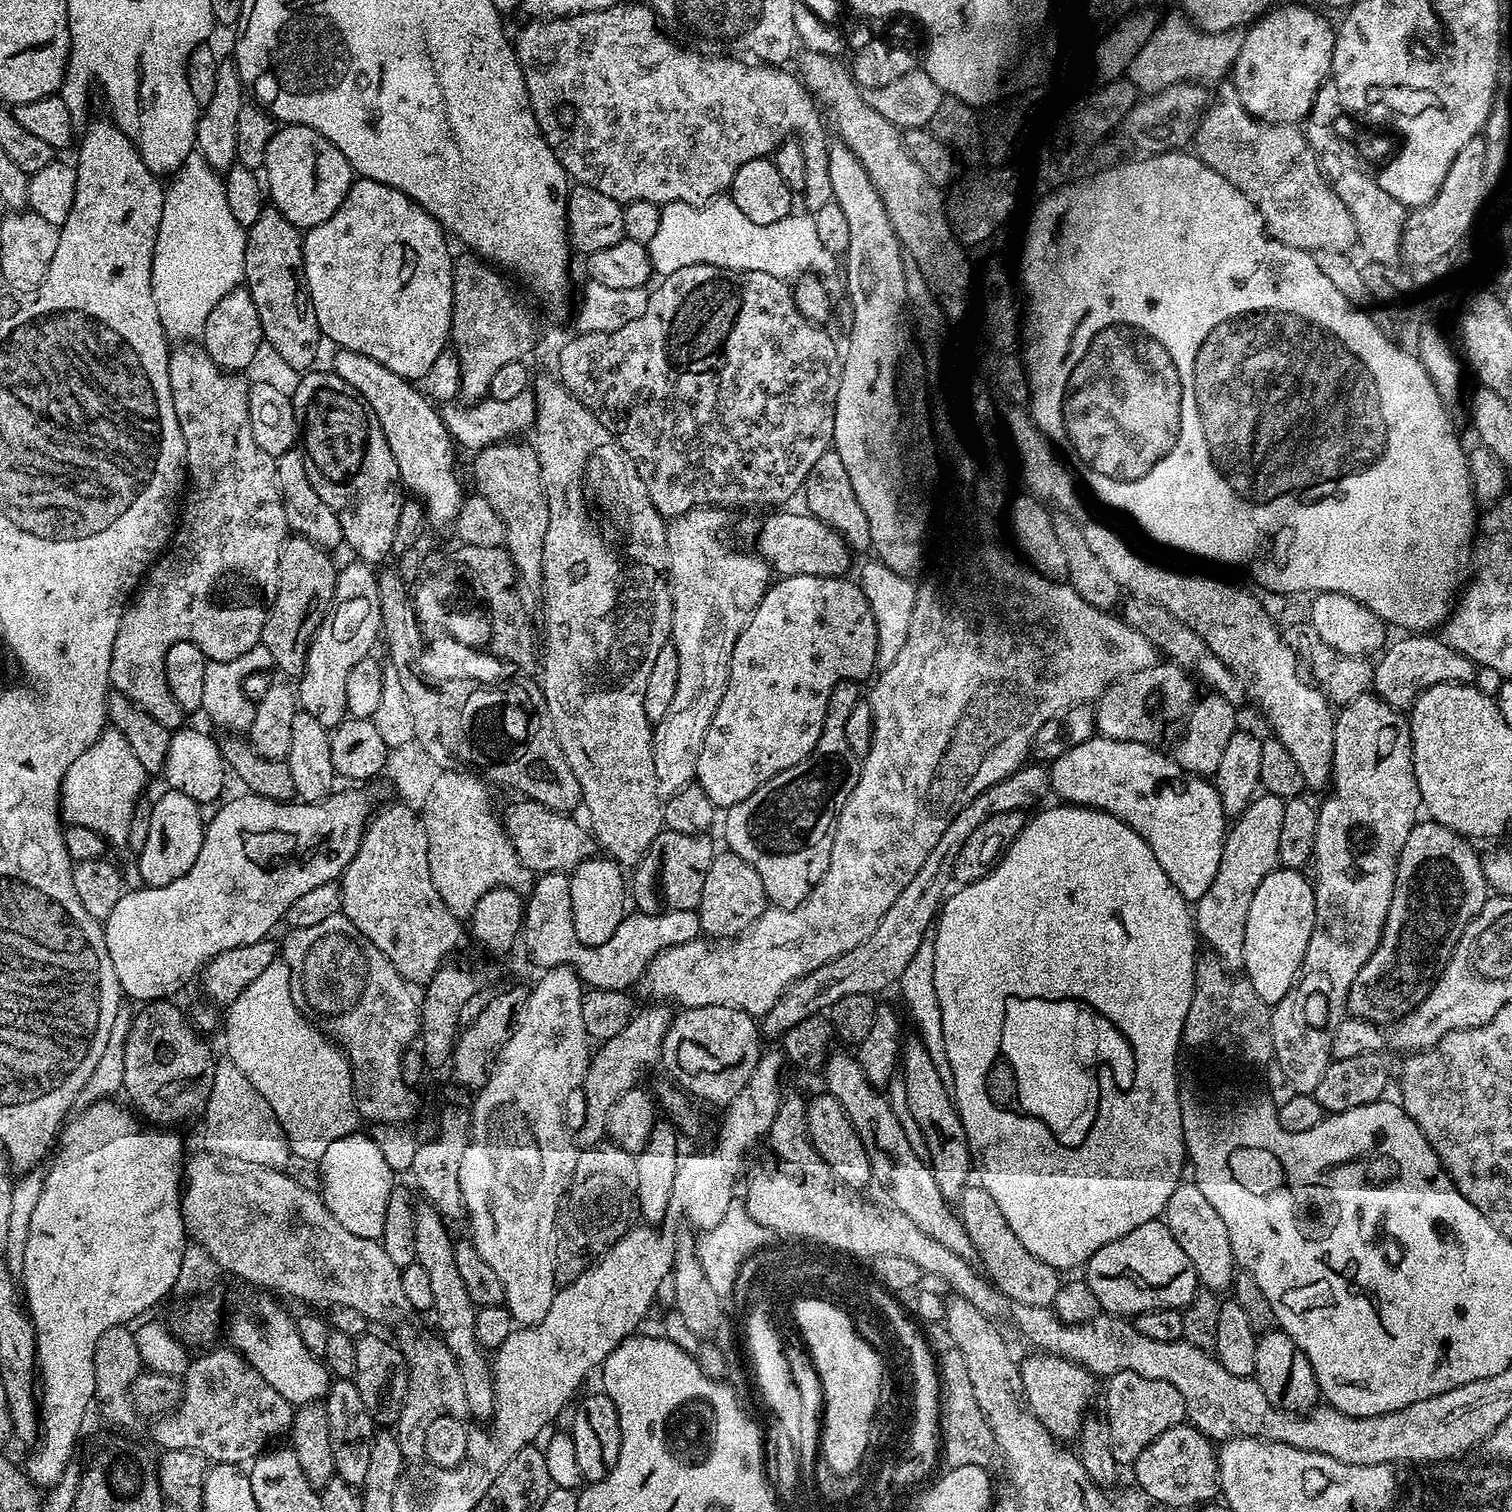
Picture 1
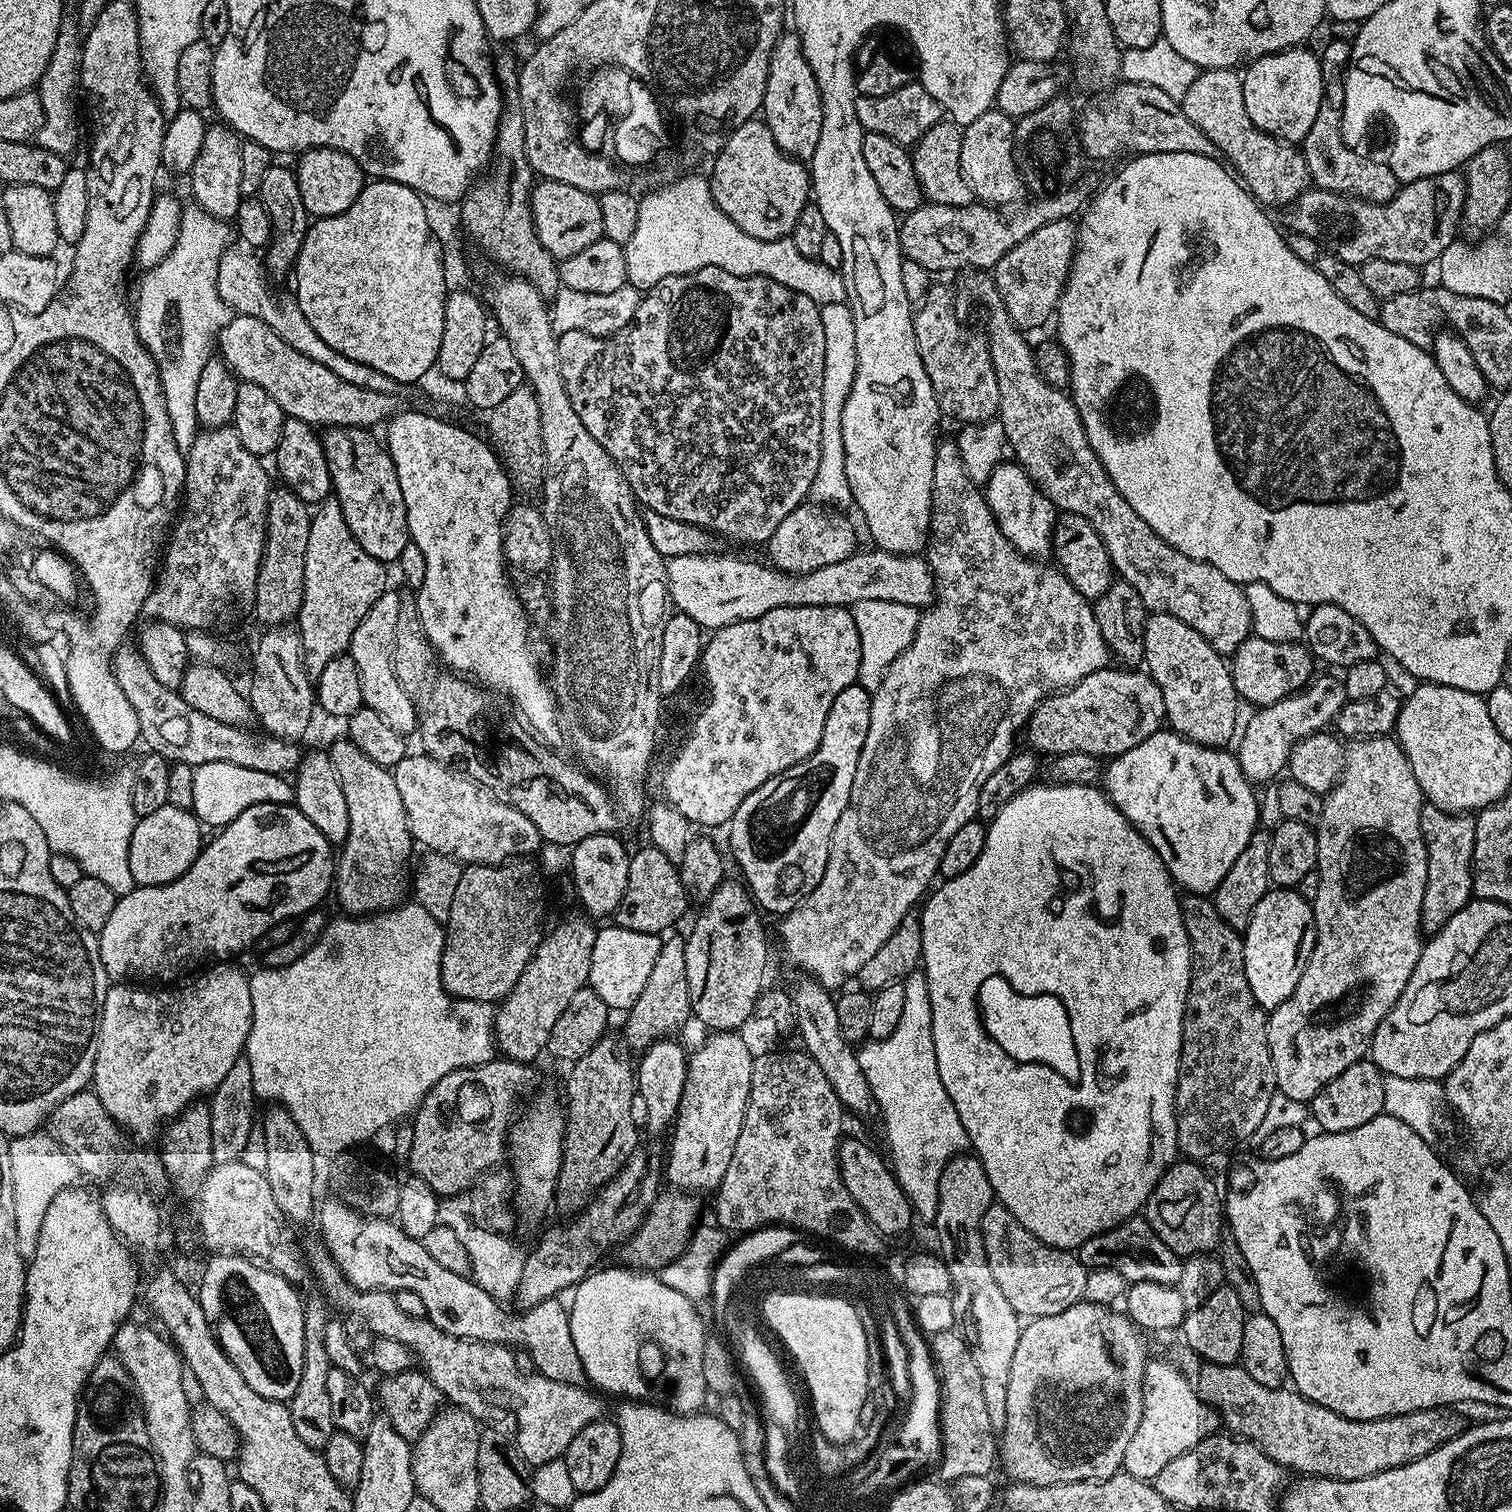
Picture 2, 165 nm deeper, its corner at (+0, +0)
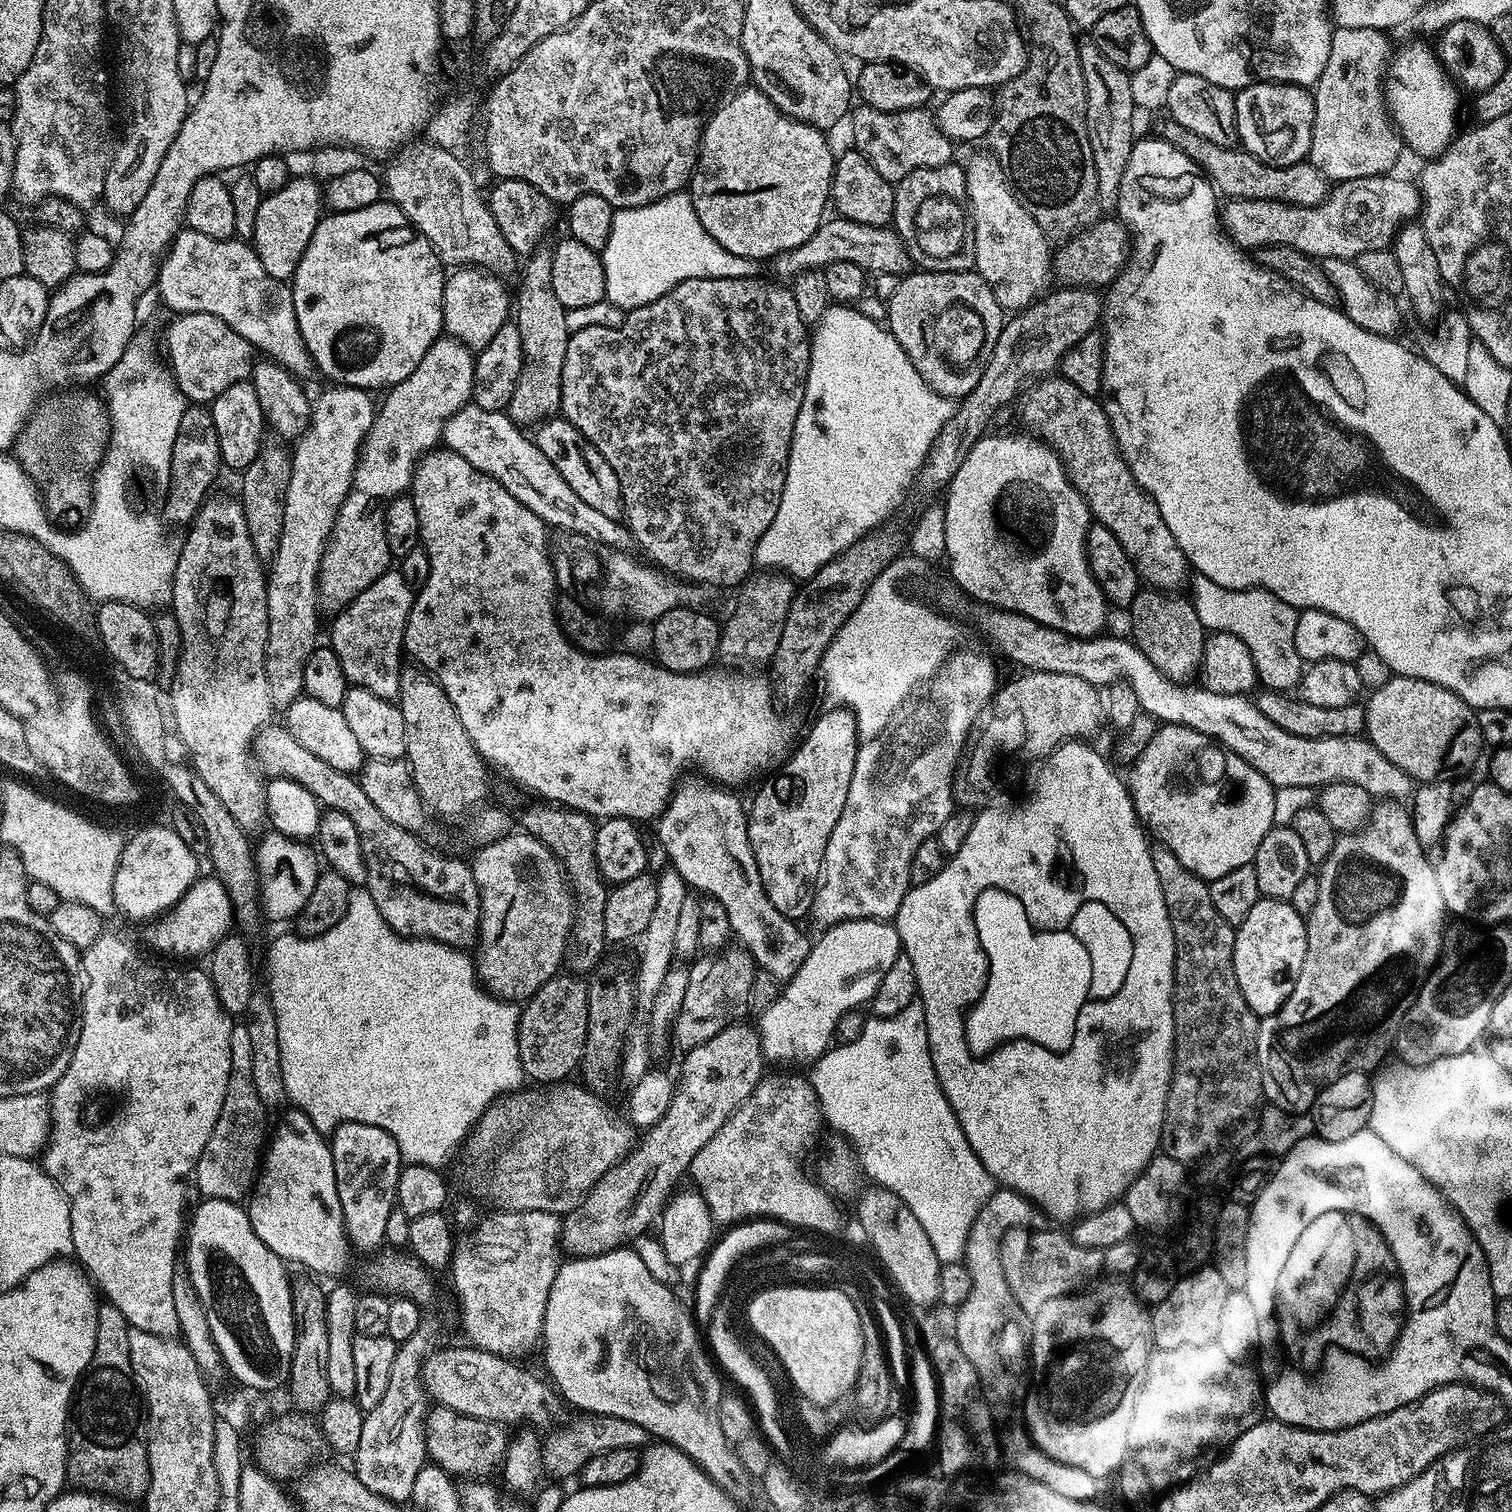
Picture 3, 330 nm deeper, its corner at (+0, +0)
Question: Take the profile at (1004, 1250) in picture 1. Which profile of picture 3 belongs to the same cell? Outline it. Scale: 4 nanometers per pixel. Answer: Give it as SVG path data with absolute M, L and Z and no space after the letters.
M1011 1228L1000 1242L1002 1274L1006 1274L1006 1286L1010 1286L1010 1294L1014 1294L1021 1313L1036 1312L1050 1298L1079 1293L1087 1280L1101 1275L1104 1267L1101 1249L1083 1248L1073 1242L1071 1235L1052 1231Z

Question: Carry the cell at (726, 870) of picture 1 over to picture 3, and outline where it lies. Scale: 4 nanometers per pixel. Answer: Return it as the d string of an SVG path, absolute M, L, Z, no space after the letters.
M725 947L715 954L701 955L691 961L688 968L686 998L682 998L680 1014L675 1017L670 1029L671 1039L680 1050L702 1046L702 1042L710 1042L714 1034L737 1023L743 1017L740 1015L749 1011L748 995L758 965L743 947L730 947Z

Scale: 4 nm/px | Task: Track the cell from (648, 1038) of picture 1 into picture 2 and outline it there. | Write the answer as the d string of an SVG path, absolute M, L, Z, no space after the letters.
M665 939L658 950L658 958L655 959L651 969L650 978L647 979L646 988L634 1002L632 1008L626 1012L628 1021L624 1024L624 1036L629 1049L643 1050L673 1035L672 1032L679 1024L684 1024L692 1016L690 1006L690 986L686 983L686 950L684 940Z

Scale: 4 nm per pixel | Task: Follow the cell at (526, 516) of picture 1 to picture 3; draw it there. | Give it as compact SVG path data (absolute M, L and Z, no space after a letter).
M537 250L523 264L520 290L514 294L514 322L518 326L518 334L522 334L524 361L522 374L518 374L518 386L514 386L514 398L510 398L506 413L516 425L539 426L560 412L562 362L566 362L570 333L566 326L566 310L554 295L551 251Z

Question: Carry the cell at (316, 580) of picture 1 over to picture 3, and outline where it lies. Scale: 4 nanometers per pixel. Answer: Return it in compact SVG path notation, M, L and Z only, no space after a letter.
M263 445L259 456L246 469L243 469L240 501L247 520L247 530L261 563L271 563L281 544L282 526L285 522L284 496L289 488L292 473L292 459L288 450Z

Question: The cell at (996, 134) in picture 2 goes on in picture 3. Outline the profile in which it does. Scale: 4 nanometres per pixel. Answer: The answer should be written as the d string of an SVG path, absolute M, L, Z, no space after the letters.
M991 154L976 156L964 168L966 190L968 191L968 206L972 217L974 230L974 250L976 251L975 271L990 286L994 298L1005 310L1019 310L1027 308L1033 300L1045 291L1044 283L1050 280L1050 241L1044 231L1030 218L1030 214L1020 204L1004 174L1004 167Z

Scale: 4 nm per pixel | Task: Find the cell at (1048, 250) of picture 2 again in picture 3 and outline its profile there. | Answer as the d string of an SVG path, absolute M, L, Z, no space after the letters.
M1097 219L1095 224L1081 228L1075 236L1063 241L1060 248L1055 249L1050 260L1050 268L1060 279L1061 285L1069 288L1090 288L1093 290L1107 289L1116 276L1124 269L1124 262L1130 251L1130 233L1119 219Z

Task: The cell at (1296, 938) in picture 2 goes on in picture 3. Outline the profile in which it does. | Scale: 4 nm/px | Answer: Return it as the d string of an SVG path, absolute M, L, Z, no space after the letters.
M1261 898L1254 906L1250 906L1250 914L1236 928L1234 942L1234 974L1238 978L1238 986L1242 990L1242 998L1246 998L1246 1006L1254 1010L1258 1018L1274 1014L1290 998L1294 990L1294 982L1302 970L1302 962L1306 958L1306 942L1308 926L1305 917L1294 910L1287 900L1270 900Z

